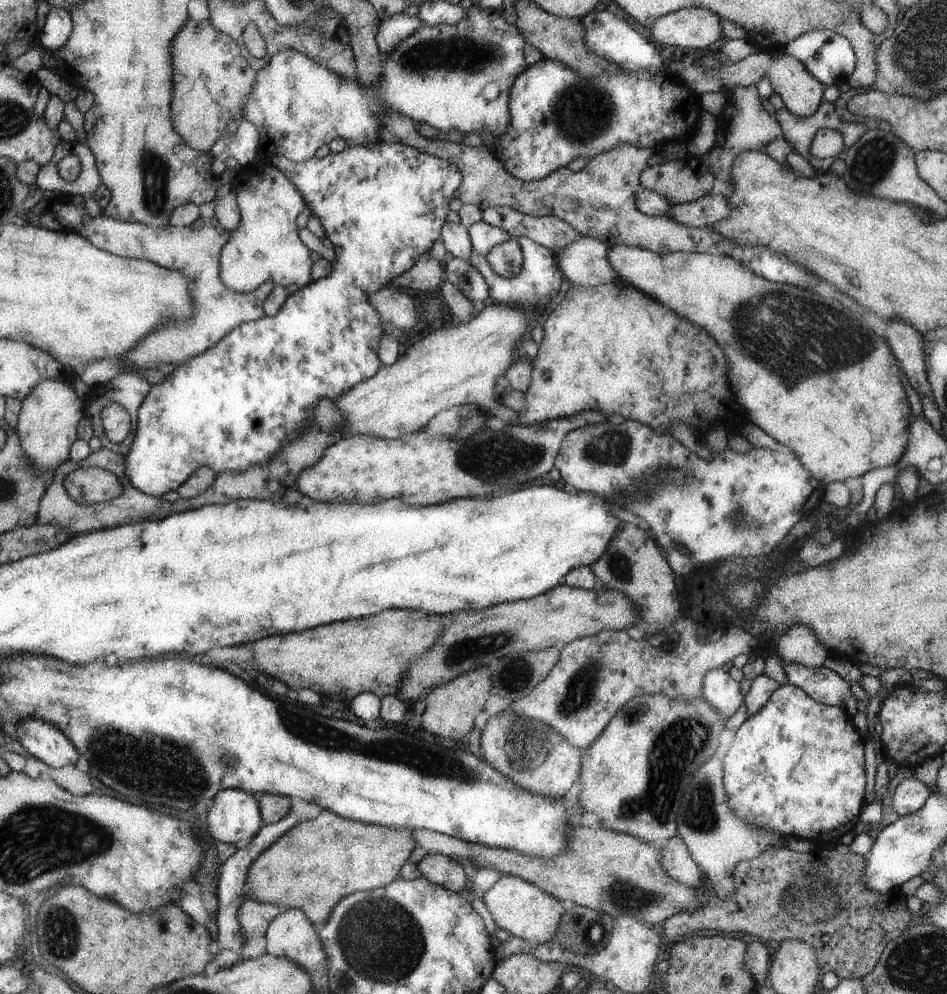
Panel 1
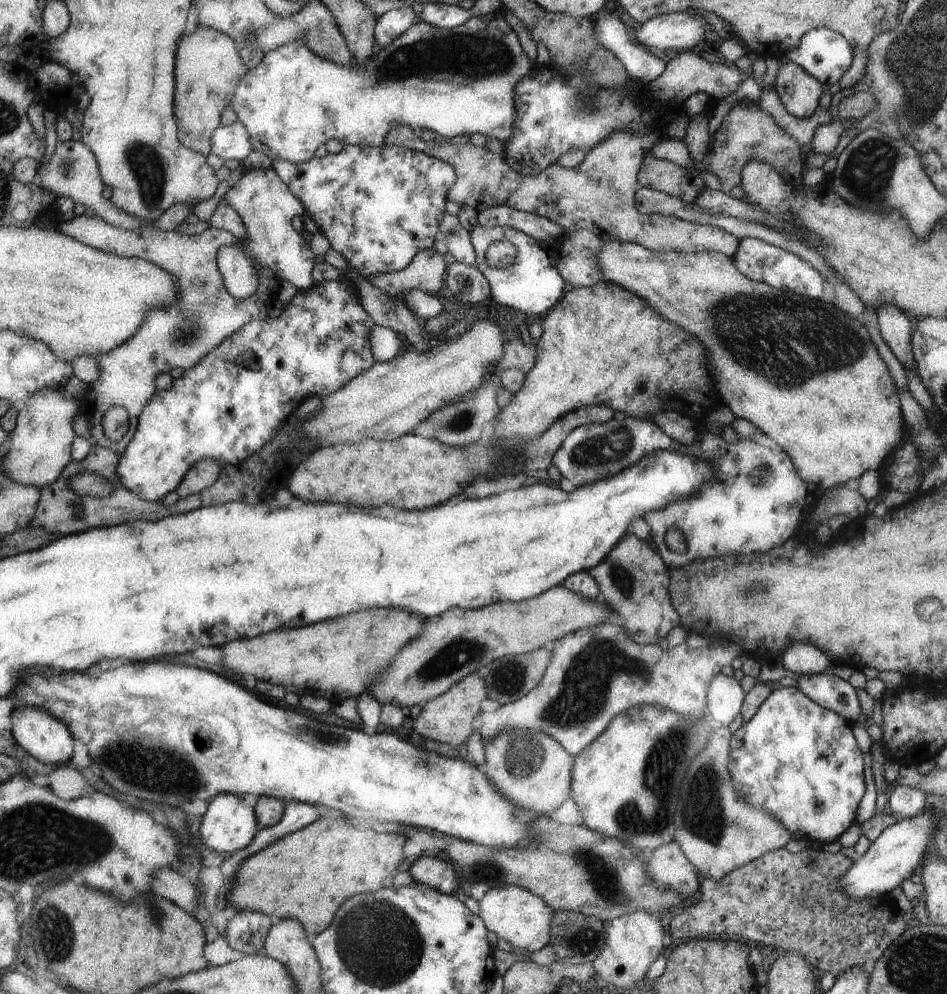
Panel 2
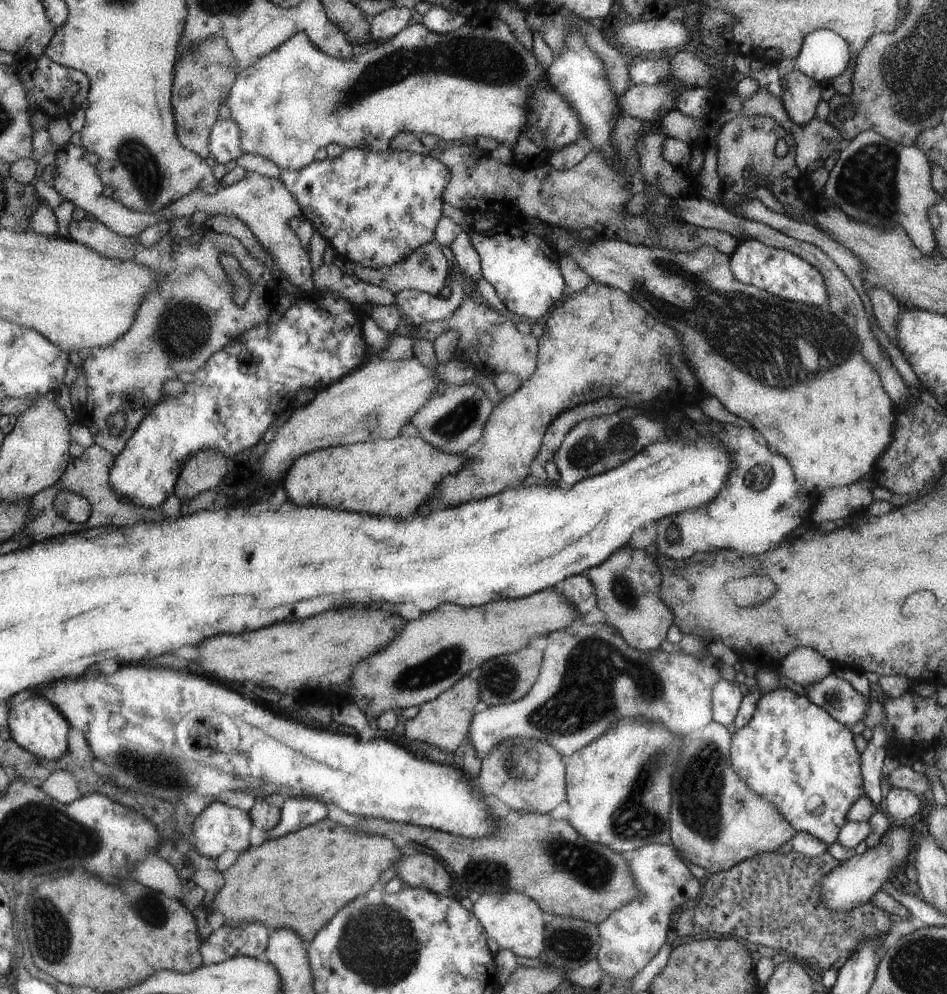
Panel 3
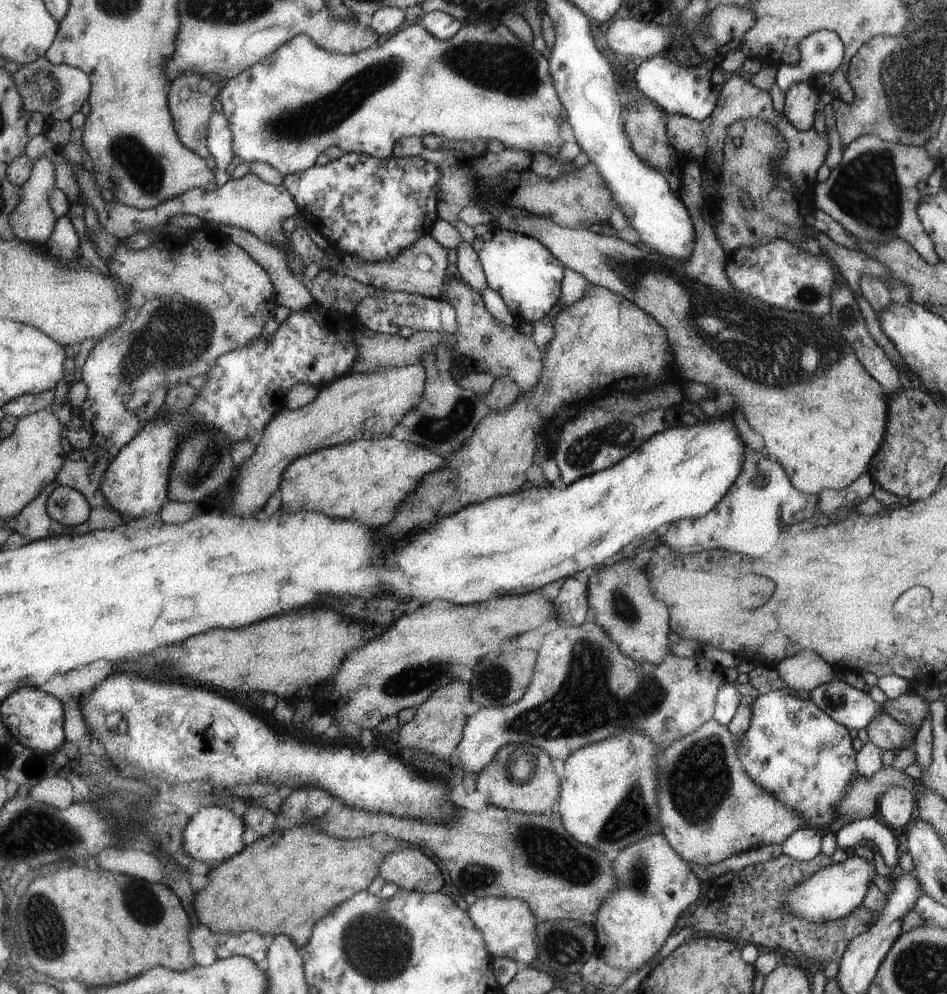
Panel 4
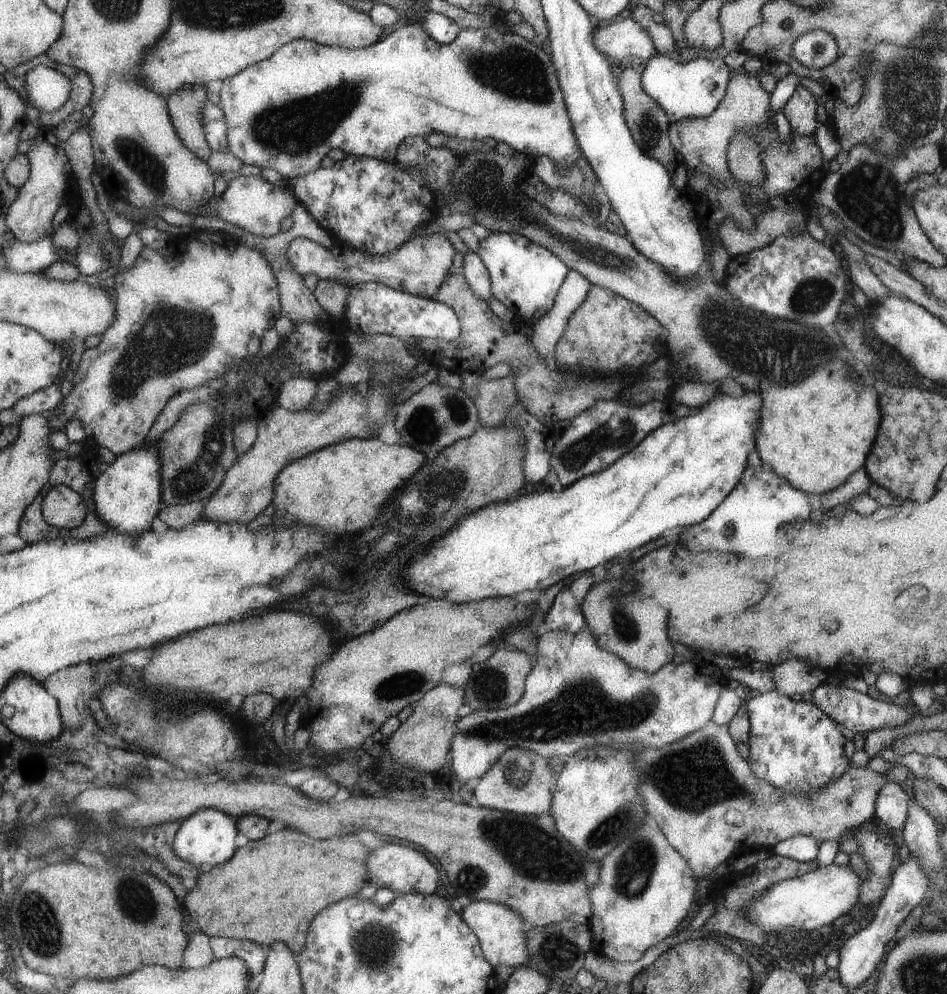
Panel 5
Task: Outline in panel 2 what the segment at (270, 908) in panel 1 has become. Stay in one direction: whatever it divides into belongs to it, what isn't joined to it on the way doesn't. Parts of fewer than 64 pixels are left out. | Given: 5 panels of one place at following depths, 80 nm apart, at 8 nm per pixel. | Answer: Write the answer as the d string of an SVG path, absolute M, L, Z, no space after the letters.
M241 910L235 914L232 912L218 938L223 938L225 944L235 952L255 954L257 950L263 948L267 932L272 926L271 920L273 918L259 912L249 910Z

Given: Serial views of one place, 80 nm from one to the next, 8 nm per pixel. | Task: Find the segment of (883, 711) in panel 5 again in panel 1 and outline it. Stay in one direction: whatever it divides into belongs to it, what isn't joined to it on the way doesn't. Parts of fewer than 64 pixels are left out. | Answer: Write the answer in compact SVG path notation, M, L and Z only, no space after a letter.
M781 662L781 665L785 673L785 682L802 688L811 700L845 709L851 716L858 711L850 687L835 672L822 666L809 668L794 662Z

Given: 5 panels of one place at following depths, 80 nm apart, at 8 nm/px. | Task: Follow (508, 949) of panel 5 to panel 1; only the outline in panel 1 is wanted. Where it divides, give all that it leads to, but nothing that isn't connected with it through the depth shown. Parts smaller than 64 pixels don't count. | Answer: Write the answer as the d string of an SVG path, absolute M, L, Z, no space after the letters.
M502 876L481 898L495 926L512 937L521 938L529 946L537 946L551 940L564 912L563 902L515 876Z

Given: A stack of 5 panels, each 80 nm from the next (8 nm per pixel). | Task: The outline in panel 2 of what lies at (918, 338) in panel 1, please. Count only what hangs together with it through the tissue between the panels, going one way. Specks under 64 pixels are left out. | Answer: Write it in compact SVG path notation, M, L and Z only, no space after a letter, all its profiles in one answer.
M879 304L875 315L879 326L879 335L887 348L902 367L916 375L911 346L909 346L913 326L909 317L893 304Z

